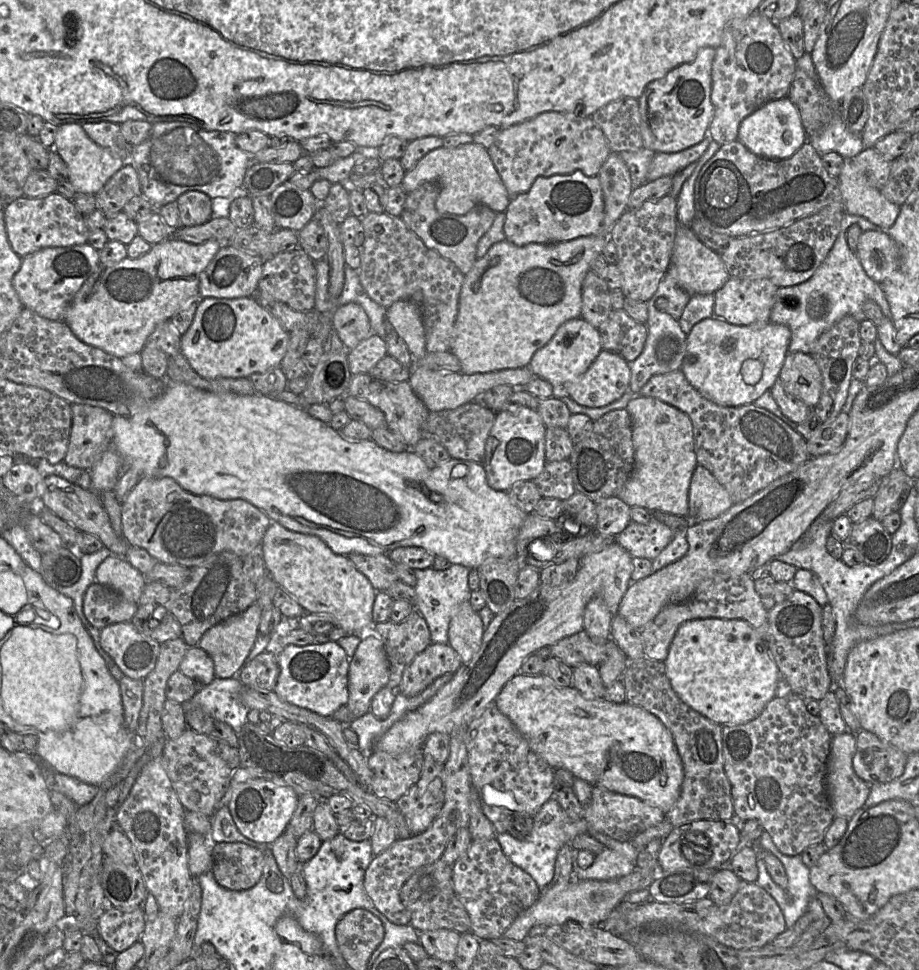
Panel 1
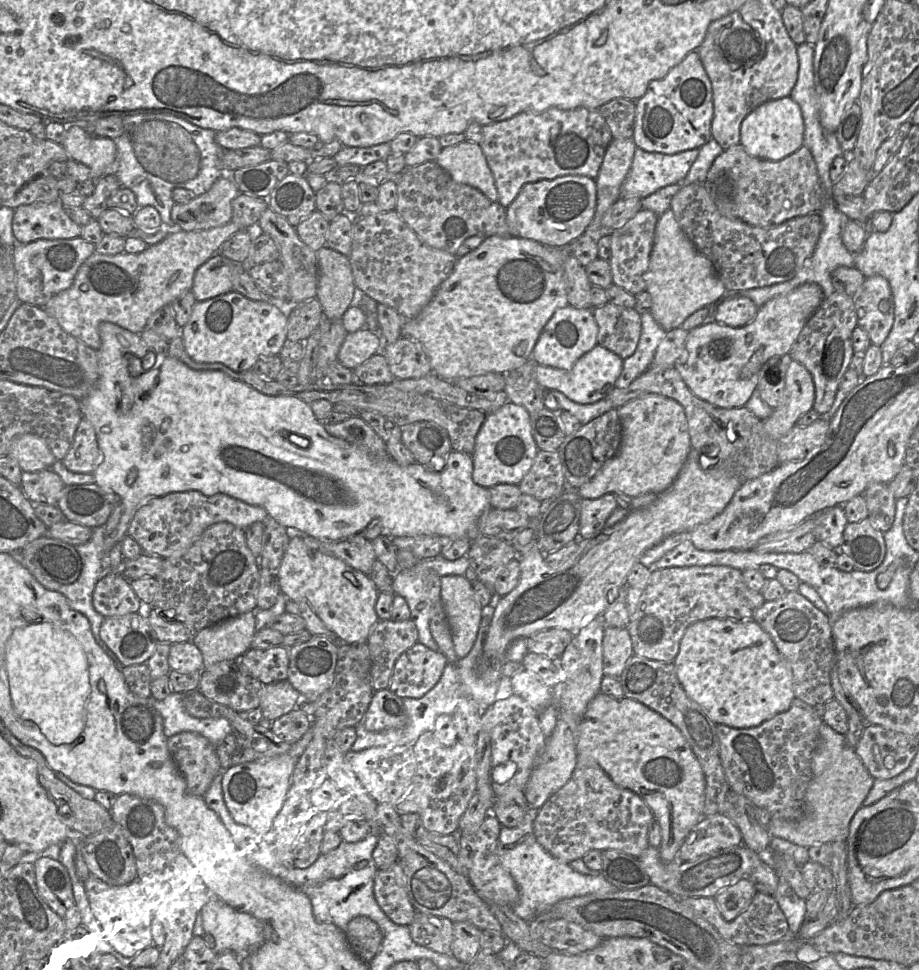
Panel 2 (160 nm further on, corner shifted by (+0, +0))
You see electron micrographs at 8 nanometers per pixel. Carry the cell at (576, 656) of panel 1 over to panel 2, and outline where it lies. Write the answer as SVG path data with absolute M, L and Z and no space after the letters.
M549 629L526 639L529 652L559 662L565 648L574 642L574 635L563 629Z

